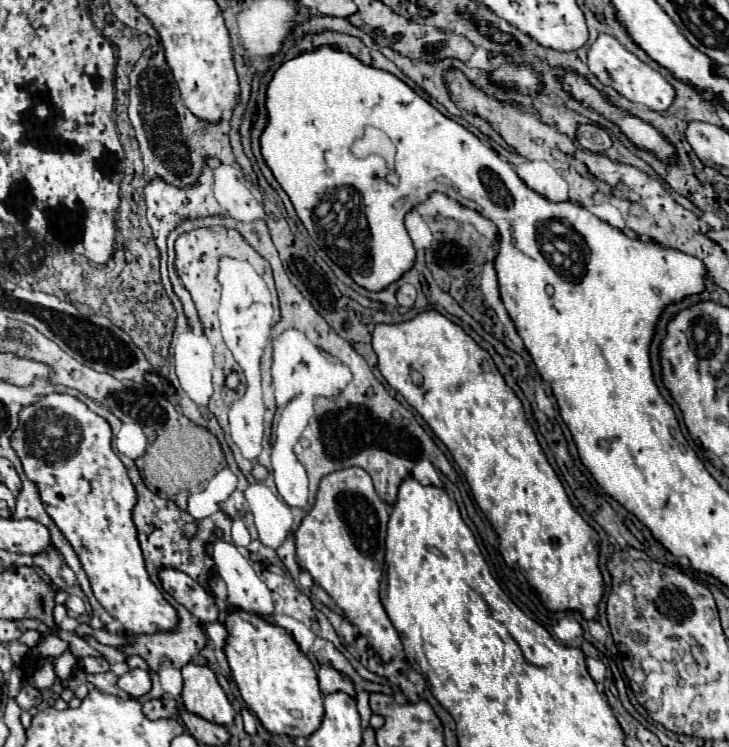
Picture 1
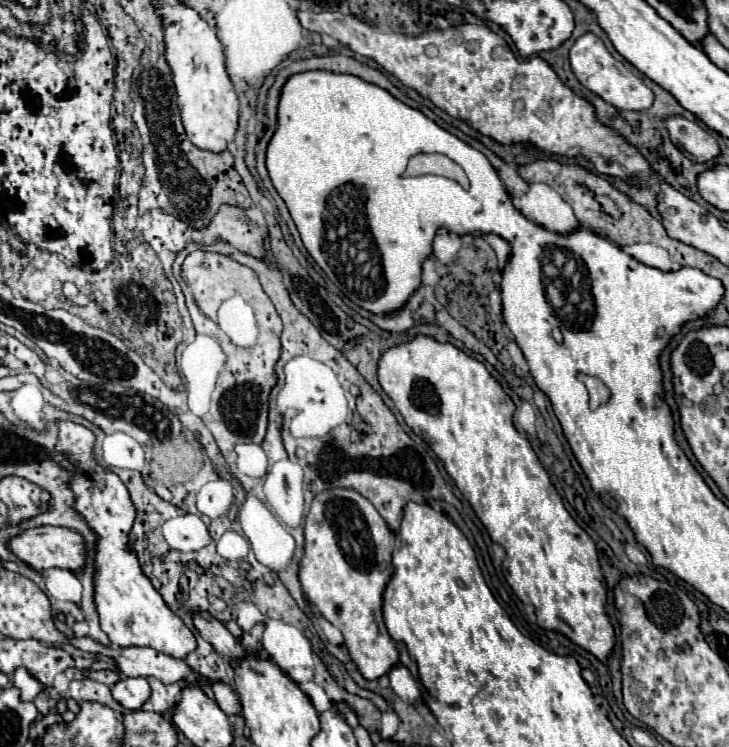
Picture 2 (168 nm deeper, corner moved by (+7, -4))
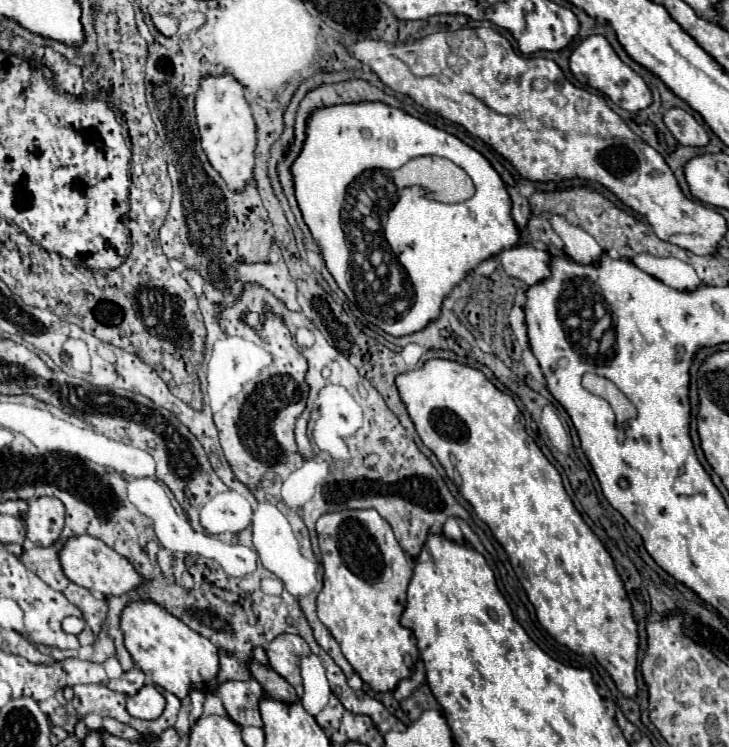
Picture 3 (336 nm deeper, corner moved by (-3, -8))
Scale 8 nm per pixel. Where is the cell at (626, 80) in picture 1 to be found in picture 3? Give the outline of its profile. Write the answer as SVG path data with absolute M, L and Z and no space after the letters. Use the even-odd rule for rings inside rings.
M604 36L584 38L580 42L580 46L570 56L570 70L578 82L600 90L622 110L638 112L638 110L644 110L652 104L652 92L646 86L646 82L618 58L618 54L612 50L610 42Z

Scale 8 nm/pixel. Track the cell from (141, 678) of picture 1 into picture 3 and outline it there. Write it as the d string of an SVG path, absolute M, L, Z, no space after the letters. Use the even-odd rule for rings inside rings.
M142 686L134 696L128 698L128 712L134 718L142 718L142 720L154 720L162 714L164 710L164 696L158 692L156 686Z

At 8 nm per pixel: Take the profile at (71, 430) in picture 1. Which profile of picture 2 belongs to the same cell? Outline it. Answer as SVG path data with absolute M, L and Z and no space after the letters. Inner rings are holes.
M60 420L58 422L58 452L66 452L70 460L80 466L74 476L72 490L76 494L74 508L86 518L88 526L96 532L96 606L100 614L102 630L108 634L110 642L120 648L128 646L148 646L158 652L164 652L176 660L184 660L190 652L196 650L196 638L192 630L164 604L162 596L154 590L150 580L140 570L136 556L128 550L128 532L134 522L134 504L130 502L130 494L120 478L112 472L96 466L92 458L94 434L84 426ZM90 472L90 474L88 474ZM92 476L92 478L90 478Z

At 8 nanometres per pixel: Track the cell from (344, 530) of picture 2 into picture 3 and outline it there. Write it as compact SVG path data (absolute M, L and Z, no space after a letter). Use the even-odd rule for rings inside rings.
M372 508L368 510L338 510L338 512L328 512L324 516L318 518L316 522L316 532L318 532L318 542L320 542L320 550L322 550L322 566L324 566L324 588L320 590L318 594L318 618L322 620L322 624L330 630L330 634L336 638L336 642L340 644L346 660L352 664L352 668L360 674L360 678L374 690L374 692L388 692L388 690L394 690L398 686L400 680L408 678L414 670L414 664L418 660L418 650L416 650L416 638L412 634L412 630L408 628L402 628L400 626L400 614L406 606L406 588L408 588L408 582L412 578L412 564L408 562L408 556L406 552L400 548L394 532L392 532L392 526Z

